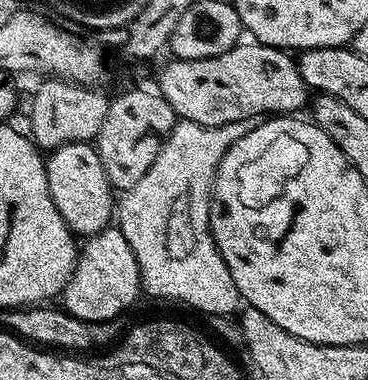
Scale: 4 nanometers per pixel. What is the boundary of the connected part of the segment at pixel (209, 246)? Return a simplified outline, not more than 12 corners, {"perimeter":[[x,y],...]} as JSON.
{"perimeter":[[178,119],[115,216],[141,285],[242,307],[209,232],[209,176],[252,119]]}

